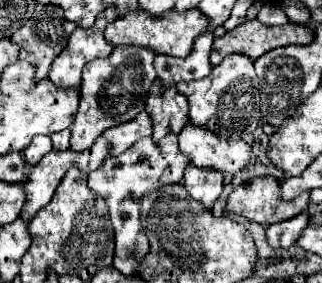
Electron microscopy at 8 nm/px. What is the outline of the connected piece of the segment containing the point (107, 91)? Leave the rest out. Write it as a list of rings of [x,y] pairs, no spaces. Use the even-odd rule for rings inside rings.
[[[115,47],[113,53],[109,57],[101,57],[101,59],[93,59],[91,63],[85,65],[83,71],[83,83],[81,83],[81,101],[79,101],[79,111],[75,115],[75,123],[71,125],[71,149],[73,151],[83,151],[87,147],[91,147],[95,143],[95,139],[109,127],[125,123],[129,119],[133,119],[139,111],[145,109],[145,99],[149,95],[149,87],[155,79],[155,53],[149,47]]]

